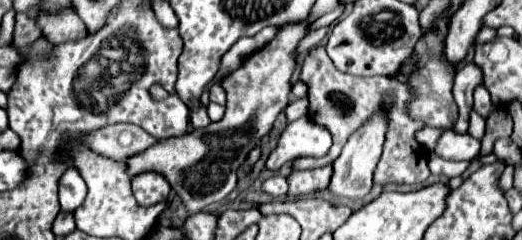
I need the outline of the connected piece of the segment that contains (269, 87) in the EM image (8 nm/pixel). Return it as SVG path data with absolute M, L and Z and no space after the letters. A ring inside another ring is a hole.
M307 22L283 26L263 50L253 52L231 76L221 78L221 86L227 94L227 106L225 116L219 122L211 122L201 130L195 128L183 136L157 140L147 150L129 156L125 160L129 178L135 178L143 172L161 174L181 198L189 216L205 210L217 200L223 200L235 188L237 170L247 154L271 130L277 114L289 104L289 78L295 68L293 50L305 36L305 28Z

